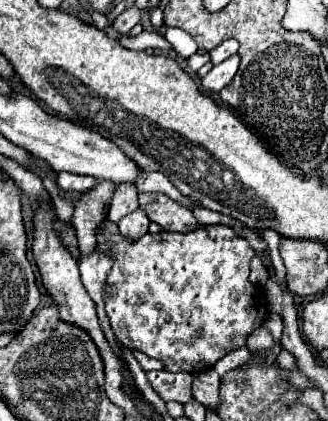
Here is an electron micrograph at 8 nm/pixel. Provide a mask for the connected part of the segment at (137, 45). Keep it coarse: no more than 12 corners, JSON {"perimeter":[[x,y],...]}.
{"perimeter":[[155,31],[135,37],[121,35],[119,45],[133,51],[169,49],[169,41]]}

